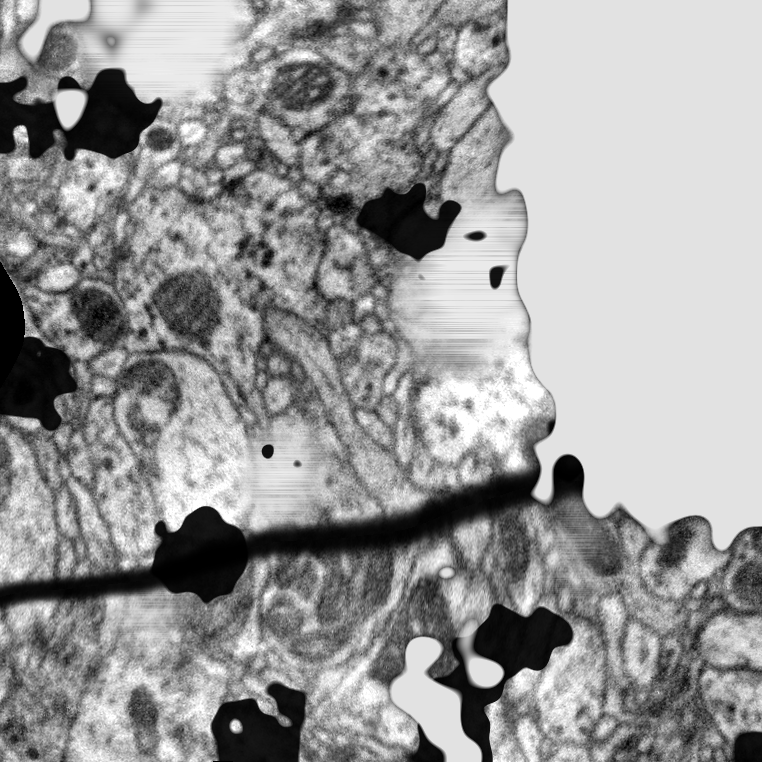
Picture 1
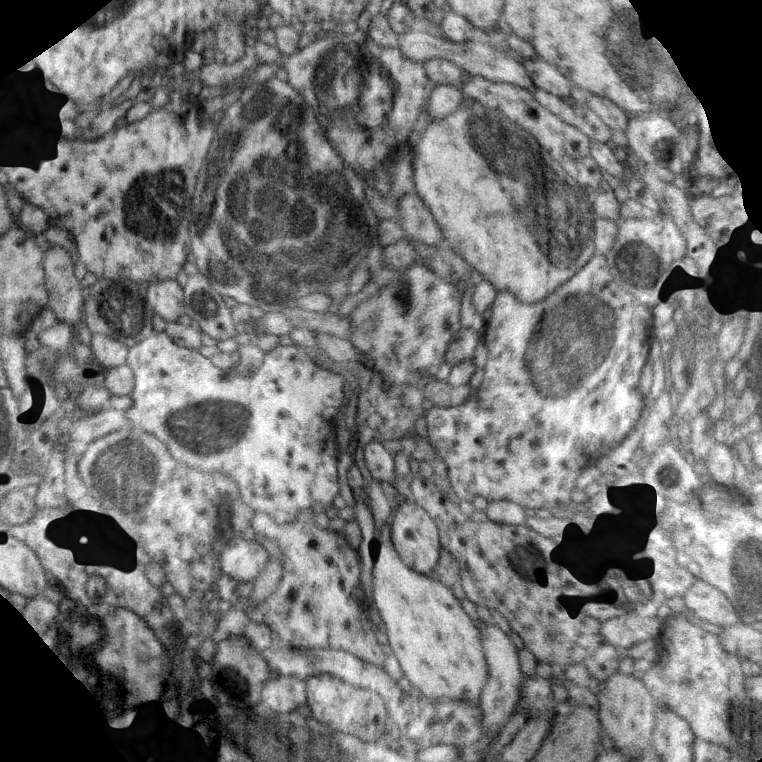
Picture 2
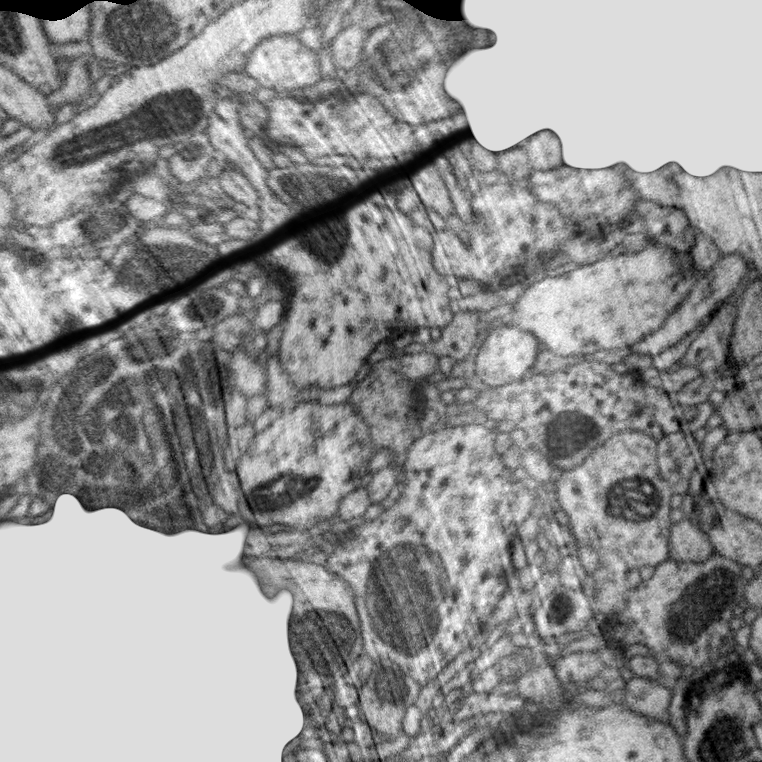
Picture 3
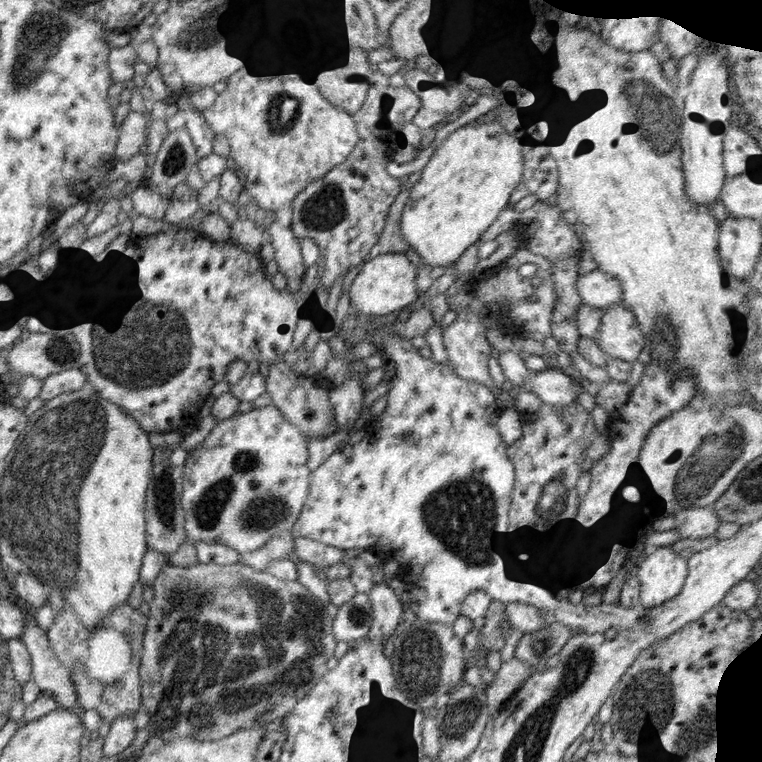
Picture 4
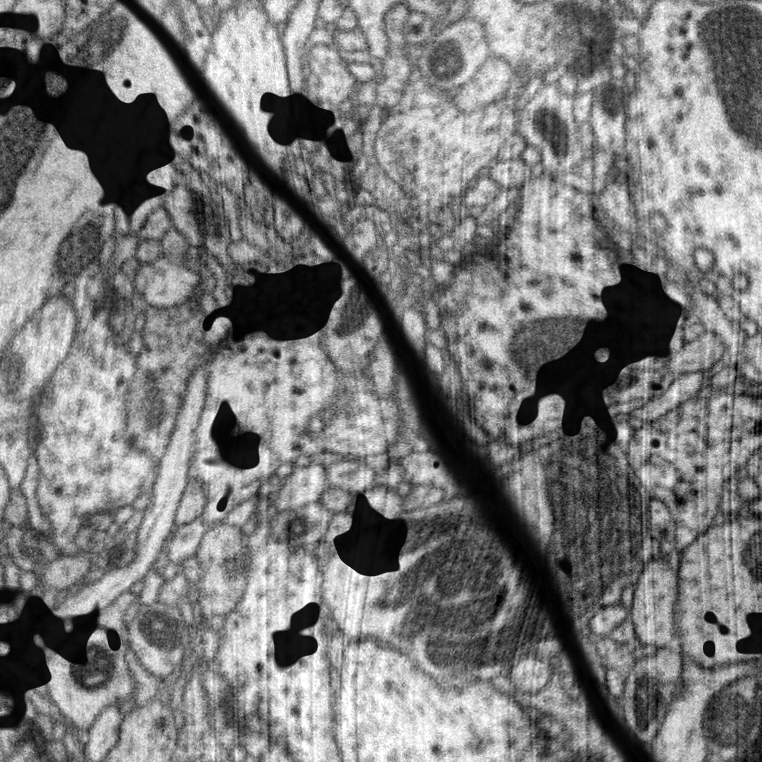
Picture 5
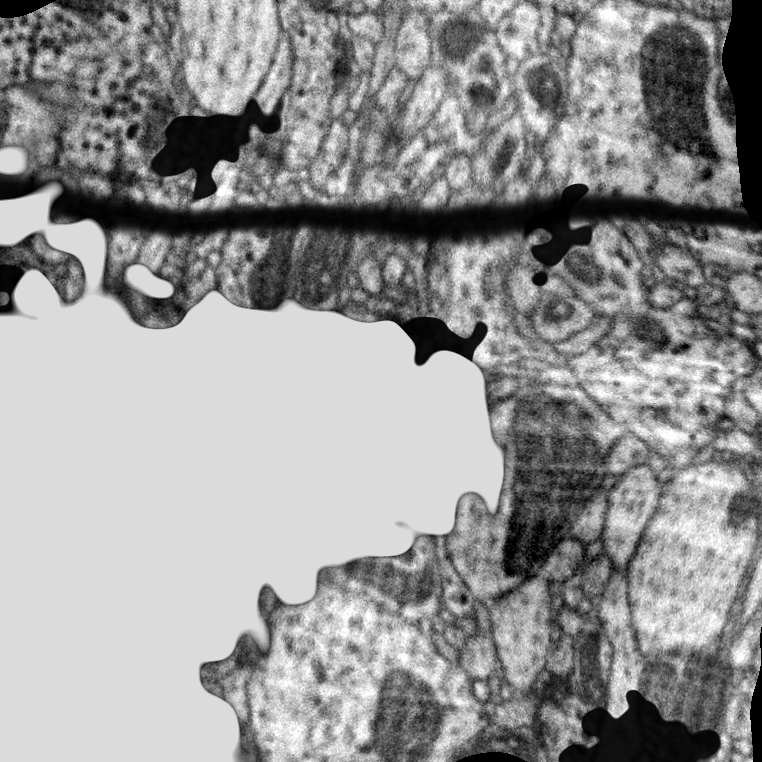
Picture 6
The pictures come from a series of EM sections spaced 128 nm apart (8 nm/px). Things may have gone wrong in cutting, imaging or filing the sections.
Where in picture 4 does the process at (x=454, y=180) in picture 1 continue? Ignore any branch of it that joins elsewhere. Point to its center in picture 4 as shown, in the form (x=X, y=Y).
(x=464, y=188)

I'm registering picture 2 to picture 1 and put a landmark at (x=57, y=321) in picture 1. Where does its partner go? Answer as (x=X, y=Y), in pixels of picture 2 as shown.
(x=674, y=231)

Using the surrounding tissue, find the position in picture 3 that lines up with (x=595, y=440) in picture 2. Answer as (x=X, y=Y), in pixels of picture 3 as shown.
(x=494, y=578)

